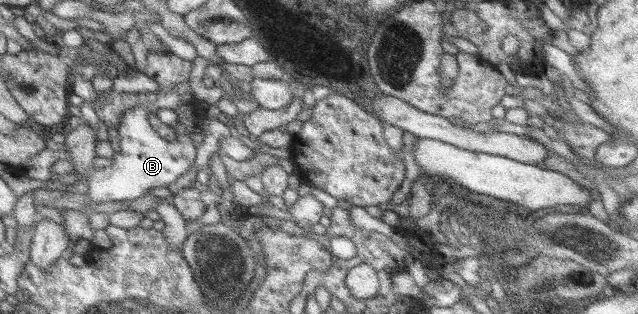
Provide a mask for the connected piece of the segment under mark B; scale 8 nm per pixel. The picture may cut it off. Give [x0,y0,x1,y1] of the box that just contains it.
[84,107,197,203]

